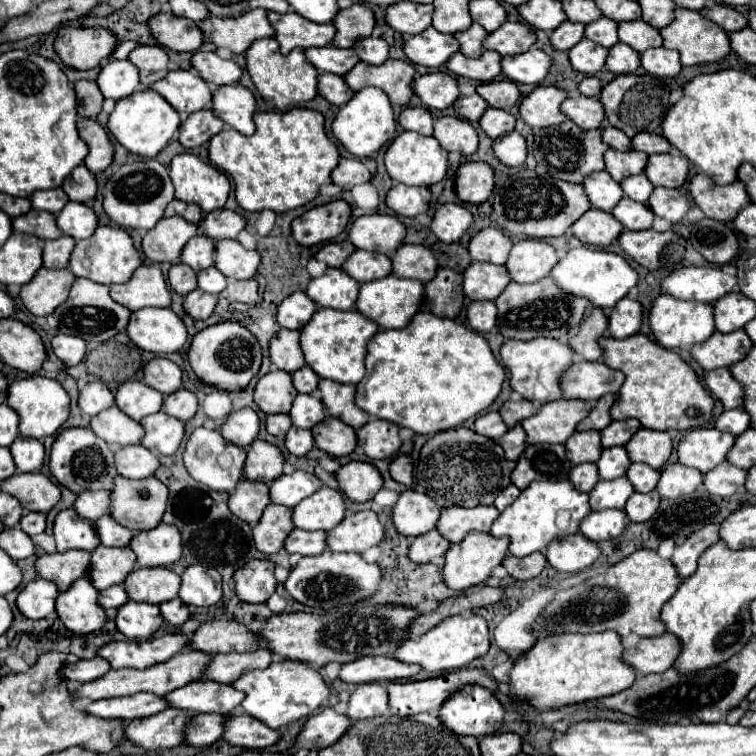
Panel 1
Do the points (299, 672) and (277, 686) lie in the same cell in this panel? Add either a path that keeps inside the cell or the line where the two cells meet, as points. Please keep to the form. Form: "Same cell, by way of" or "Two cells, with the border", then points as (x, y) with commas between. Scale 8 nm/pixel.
Same cell, by way of (285, 676)

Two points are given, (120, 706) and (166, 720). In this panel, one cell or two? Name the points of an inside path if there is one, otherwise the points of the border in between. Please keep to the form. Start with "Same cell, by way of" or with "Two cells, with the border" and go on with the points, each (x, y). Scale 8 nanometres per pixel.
Two cells, with the border (125, 723), (132, 721), (133, 719), (150, 717), (151, 715), (155, 715), (155, 713), (160, 713), (161, 711), (164, 711), (168, 708)

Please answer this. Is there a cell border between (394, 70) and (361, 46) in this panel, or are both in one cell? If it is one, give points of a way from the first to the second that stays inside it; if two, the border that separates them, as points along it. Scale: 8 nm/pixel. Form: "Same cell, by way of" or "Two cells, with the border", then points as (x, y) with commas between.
Two cells, with the border (360, 61), (377, 66), (382, 65), (390, 58)

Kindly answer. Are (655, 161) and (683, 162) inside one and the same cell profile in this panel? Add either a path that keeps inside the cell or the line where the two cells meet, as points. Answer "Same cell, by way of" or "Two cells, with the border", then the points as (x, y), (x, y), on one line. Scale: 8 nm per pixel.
Same cell, by way of (669, 170)

